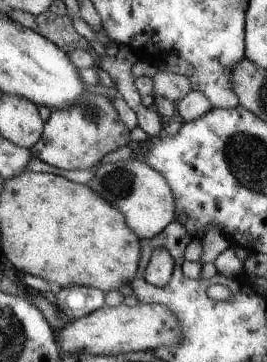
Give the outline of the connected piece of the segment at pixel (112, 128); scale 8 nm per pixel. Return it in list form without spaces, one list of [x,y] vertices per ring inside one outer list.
[[[86,90],[79,97],[79,102],[81,104],[65,110],[51,110],[44,122],[41,138],[28,148],[33,158],[61,170],[85,170],[95,166],[105,154],[129,144],[130,128],[120,119],[109,97]]]

